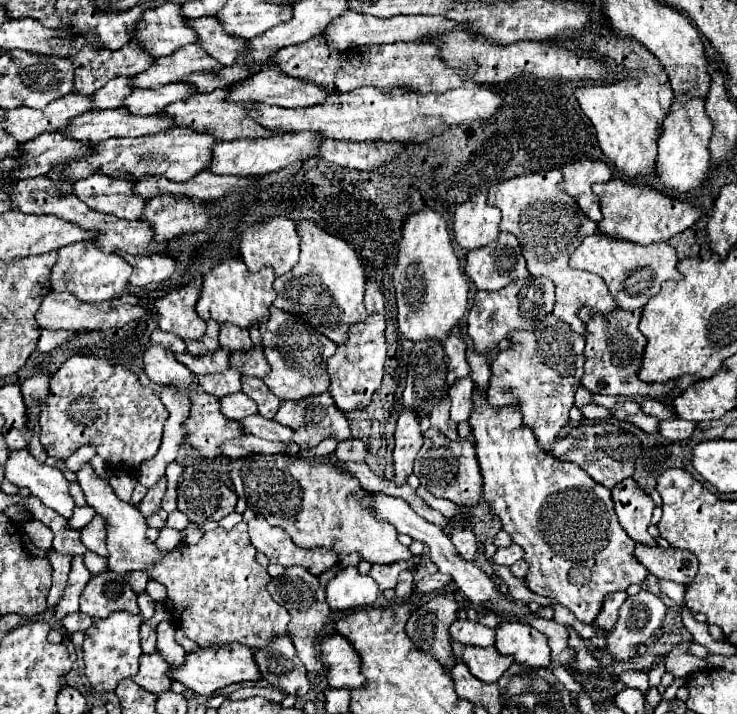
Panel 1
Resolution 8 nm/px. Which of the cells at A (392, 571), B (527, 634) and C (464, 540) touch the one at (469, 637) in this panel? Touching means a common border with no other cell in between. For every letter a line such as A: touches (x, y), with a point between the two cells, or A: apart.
A: apart
B: touches (495, 637)
C: apart

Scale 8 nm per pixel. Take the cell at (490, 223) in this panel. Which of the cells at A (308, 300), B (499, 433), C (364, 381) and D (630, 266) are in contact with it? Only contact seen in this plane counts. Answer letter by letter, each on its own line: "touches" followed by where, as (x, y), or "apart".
A: apart
B: apart
C: apart
D: apart

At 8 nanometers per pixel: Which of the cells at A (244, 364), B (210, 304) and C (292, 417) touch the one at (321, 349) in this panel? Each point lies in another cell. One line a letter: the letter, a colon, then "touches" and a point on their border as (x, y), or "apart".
A: touches (266, 362)
B: touches (269, 316)
C: touches (304, 397)

